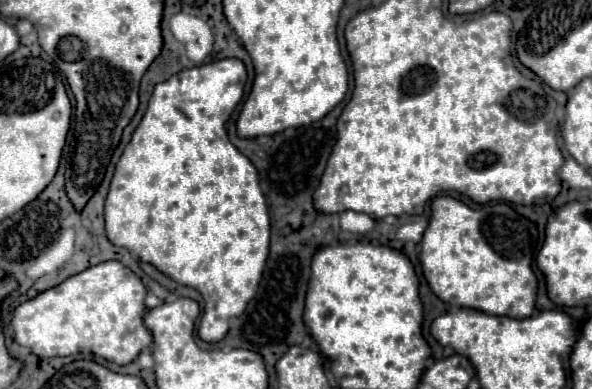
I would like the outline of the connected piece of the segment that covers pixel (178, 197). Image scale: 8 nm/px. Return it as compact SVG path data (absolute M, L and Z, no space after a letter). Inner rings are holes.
M220 59L214 63L182 69L180 73L172 75L168 81L158 83L152 91L152 97L148 101L148 109L146 109L144 117L140 119L140 125L132 133L132 139L126 143L120 159L114 165L114 173L112 173L110 185L108 185L108 195L104 201L104 229L108 233L108 241L138 255L144 263L154 265L158 271L162 271L164 275L168 275L176 283L182 283L186 287L200 291L200 295L204 297L204 315L200 319L198 337L202 341L208 341L208 343L220 341L228 333L230 319L244 313L246 303L256 295L256 289L258 289L258 283L260 283L260 277L262 277L262 271L264 271L264 265L268 259L270 217L268 217L264 193L262 193L260 183L258 183L258 173L256 173L254 165L226 137L226 121L244 95L244 83L246 83L246 69L244 69L244 63L240 59Z

